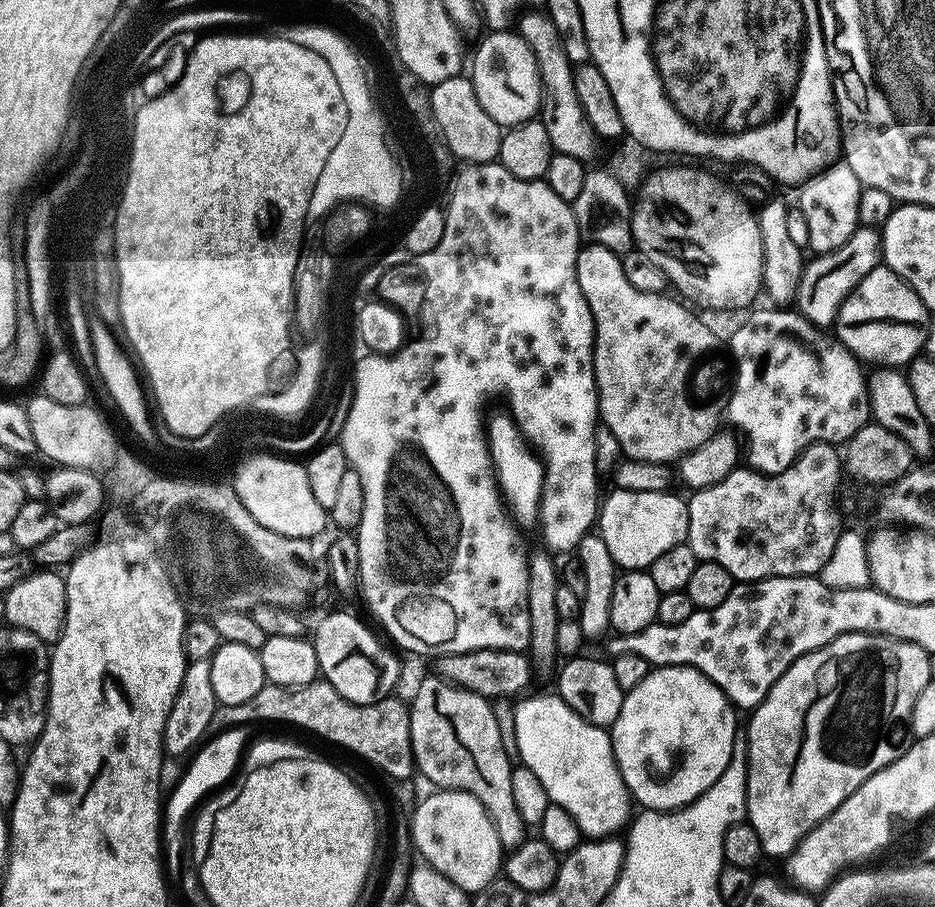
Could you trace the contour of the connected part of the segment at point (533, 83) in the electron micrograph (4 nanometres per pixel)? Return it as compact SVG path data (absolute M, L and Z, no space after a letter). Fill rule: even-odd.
M492 30L480 44L472 60L470 79L482 102L482 110L502 126L524 124L533 119L540 108L542 85L540 71L530 46L515 31Z

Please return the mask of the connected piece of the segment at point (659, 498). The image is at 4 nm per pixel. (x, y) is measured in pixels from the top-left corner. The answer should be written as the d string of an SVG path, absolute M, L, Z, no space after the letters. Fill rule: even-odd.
M612 490L608 498L603 499L598 512L598 534L606 542L606 550L614 562L624 570L651 569L654 558L662 558L666 550L685 543L688 539L688 500L675 496L675 491L663 492L622 492Z

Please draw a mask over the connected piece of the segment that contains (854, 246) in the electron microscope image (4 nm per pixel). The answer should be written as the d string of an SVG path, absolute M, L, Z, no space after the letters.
M860 226L857 227L853 236L848 239L845 244L838 246L838 250L833 252L822 252L813 255L811 259L805 263L804 273L800 279L800 289L796 292L795 303L800 304L798 307L799 315L803 316L811 324L815 324L821 330L828 330L833 327L836 312L840 309L840 303L860 285L860 280L866 278L866 274L870 274L870 270L878 267L882 260L882 236L875 227Z

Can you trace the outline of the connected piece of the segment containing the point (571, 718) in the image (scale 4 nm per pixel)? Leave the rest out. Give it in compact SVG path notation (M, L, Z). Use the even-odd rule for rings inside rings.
M557 693L534 696L517 706L514 738L521 765L537 775L549 801L562 806L585 837L608 838L629 823L634 801L616 765L611 735L570 710Z

